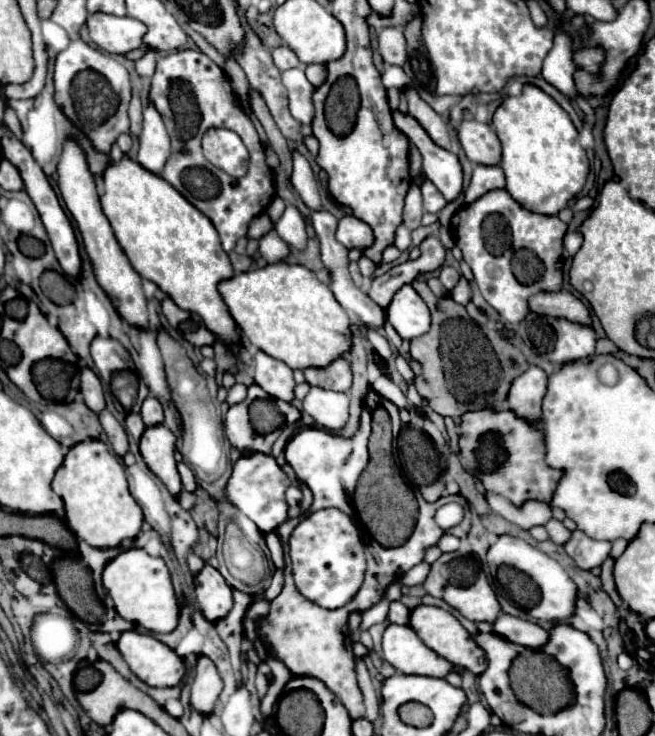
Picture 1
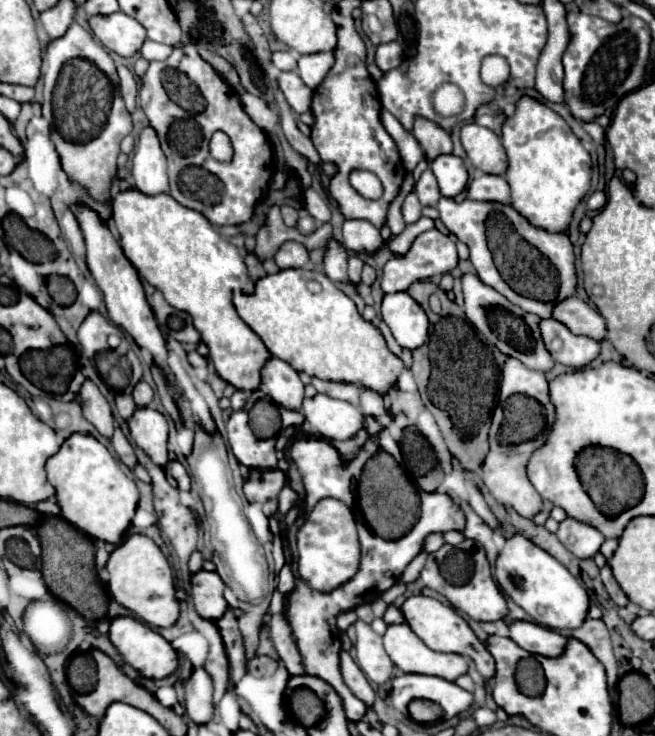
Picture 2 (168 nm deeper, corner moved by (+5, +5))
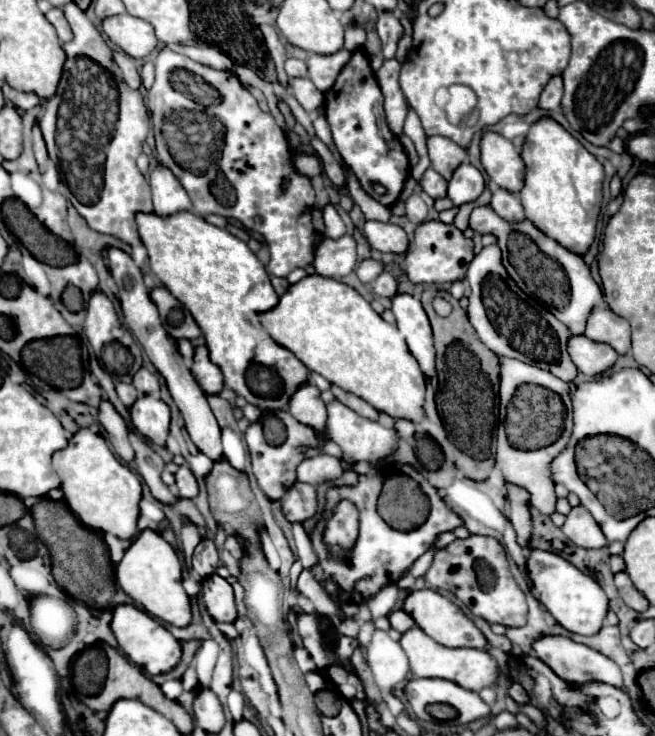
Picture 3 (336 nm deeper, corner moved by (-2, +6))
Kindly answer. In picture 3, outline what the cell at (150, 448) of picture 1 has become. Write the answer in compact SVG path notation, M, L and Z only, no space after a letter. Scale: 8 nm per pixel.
M143 395L129 407L129 413L135 429L141 435L157 445L165 445L171 417L169 407L161 399L155 399L153 395Z

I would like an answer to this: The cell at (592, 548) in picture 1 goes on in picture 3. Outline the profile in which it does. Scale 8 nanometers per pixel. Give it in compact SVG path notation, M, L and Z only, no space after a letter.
M577 505L571 509L569 519L563 525L563 533L575 545L585 547L585 549L599 549L599 547L607 545L603 531L599 529L597 521L591 517L591 513L583 505Z

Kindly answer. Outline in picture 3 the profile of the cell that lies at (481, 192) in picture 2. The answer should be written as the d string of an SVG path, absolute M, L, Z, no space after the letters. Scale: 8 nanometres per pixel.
M495 189L493 191L491 207L505 221L513 223L513 221L523 221L525 219L525 213L523 213L519 197L509 193L509 191L505 191L505 189Z

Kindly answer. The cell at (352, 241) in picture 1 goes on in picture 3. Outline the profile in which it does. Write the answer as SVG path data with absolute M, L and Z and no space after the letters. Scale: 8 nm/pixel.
M367 221L365 237L371 249L381 251L381 253L405 253L409 249L407 233L399 225L393 225L393 223Z

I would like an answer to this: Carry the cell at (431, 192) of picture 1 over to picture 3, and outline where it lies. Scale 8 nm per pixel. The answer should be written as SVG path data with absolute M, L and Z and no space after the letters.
M431 167L423 173L419 185L433 199L439 199L439 197L445 197L447 195L447 181L439 173L435 173L435 169L431 169Z

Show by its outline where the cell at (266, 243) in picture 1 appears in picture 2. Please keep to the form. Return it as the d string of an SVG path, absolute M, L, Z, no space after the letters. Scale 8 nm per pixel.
M284 242L274 254L274 262L278 264L278 268L302 268L302 266L308 266L310 256L302 244Z

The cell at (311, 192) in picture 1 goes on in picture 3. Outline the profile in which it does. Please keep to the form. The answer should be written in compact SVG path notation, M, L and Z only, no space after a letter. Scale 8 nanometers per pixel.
M327 205L323 209L323 221L325 221L325 235L329 239L339 239L345 235L345 223L339 217L339 213L333 209L333 205Z

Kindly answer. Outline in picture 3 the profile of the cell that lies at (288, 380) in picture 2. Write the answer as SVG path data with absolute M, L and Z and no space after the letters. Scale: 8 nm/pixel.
M311 383L301 385L297 389L297 393L293 395L289 407L291 407L291 415L299 423L313 427L315 433L325 433L327 407L321 401L321 391L315 385L311 385Z

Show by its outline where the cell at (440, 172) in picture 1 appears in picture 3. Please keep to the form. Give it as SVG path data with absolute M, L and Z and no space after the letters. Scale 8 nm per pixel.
M469 163L459 165L459 169L453 173L453 179L449 181L447 195L455 205L471 203L475 201L485 189L485 179L481 171Z

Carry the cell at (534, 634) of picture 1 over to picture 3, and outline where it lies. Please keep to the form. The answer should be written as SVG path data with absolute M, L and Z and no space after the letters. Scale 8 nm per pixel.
M545 635L545 637L541 637L539 641L533 643L533 655L537 655L543 663L547 663L555 671L555 675L561 677L563 681L571 681L575 685L601 681L601 683L607 683L607 685L613 685L617 689L627 691L627 687L623 685L621 669L611 659L607 659L599 651L595 651L595 649L587 647L587 645L575 643L575 641L567 639L567 637L561 637L561 635Z

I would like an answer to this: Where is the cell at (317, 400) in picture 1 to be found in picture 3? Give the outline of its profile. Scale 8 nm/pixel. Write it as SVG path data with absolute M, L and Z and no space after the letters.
M339 401L329 403L327 411L329 411L327 431L325 431L325 435L317 435L319 447L323 447L323 439L331 439L343 449L343 457L349 459L351 463L367 461L371 465L377 465L379 461L383 461L385 457L389 457L397 451L397 435L393 429L385 429L377 421L367 421L365 417L359 417L355 411L347 409L347 405L343 405Z

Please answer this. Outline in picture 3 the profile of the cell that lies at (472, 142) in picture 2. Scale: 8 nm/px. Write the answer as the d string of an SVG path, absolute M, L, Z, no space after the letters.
M485 133L481 139L481 163L489 179L511 193L519 193L525 181L525 163L515 145L499 133Z

